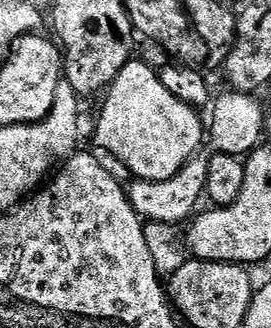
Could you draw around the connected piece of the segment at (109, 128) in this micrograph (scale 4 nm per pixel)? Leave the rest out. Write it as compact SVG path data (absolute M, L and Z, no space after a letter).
M139 60L130 61L124 65L120 75L114 79L112 85L108 87L106 93L103 95L102 101L104 101L104 107L101 108L100 119L98 119L96 122L96 142L101 146L102 149L105 150L106 153L113 154L113 156L120 161L121 164L124 165L130 173L132 173L131 177L133 179L144 179L152 182L170 180L172 176L178 173L178 171L182 169L182 167L198 153L198 151L201 149L200 141L202 141L202 143L205 141L206 126L203 121L200 123L200 118L198 115L196 115L199 114L197 107L188 106L182 100L174 96L174 94L171 93L164 84L162 84L159 73L157 73L156 70L152 71L146 63L139 62Z

